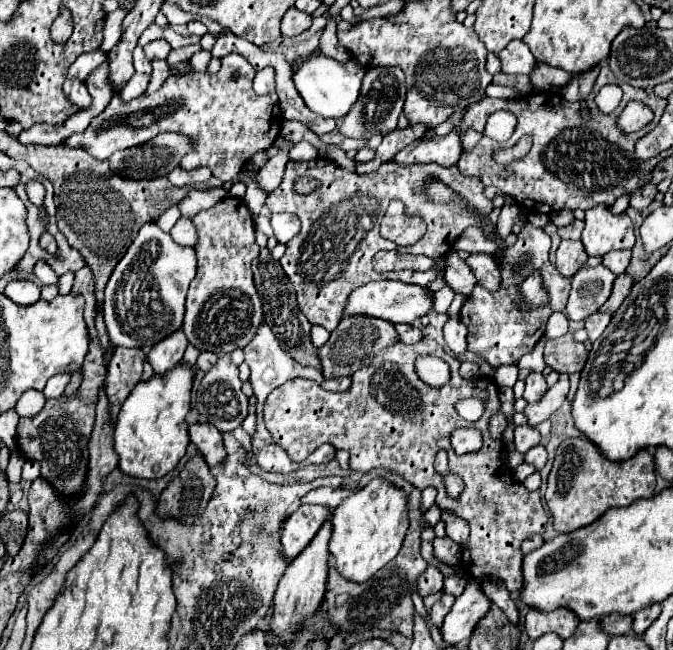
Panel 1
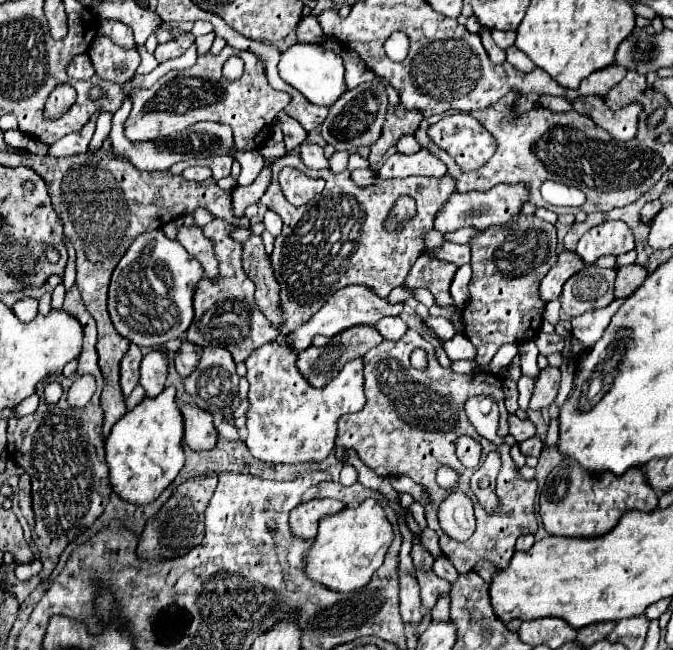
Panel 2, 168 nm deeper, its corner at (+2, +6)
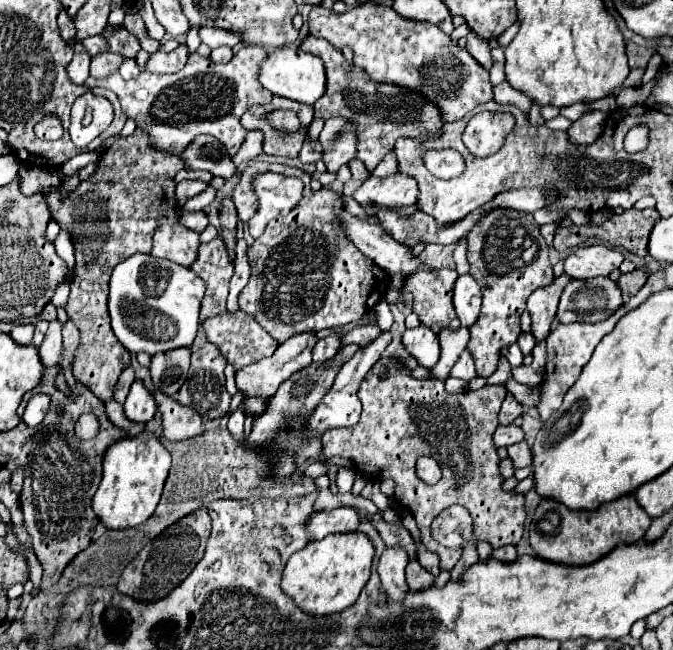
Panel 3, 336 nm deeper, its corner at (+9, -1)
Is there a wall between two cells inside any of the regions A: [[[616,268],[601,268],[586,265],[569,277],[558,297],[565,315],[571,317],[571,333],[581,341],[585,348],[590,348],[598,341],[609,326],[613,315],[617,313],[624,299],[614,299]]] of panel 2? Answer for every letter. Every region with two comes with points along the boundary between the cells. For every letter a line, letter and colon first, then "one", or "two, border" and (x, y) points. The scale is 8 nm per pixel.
A: two, border (614, 299), (605, 306), (571, 317)

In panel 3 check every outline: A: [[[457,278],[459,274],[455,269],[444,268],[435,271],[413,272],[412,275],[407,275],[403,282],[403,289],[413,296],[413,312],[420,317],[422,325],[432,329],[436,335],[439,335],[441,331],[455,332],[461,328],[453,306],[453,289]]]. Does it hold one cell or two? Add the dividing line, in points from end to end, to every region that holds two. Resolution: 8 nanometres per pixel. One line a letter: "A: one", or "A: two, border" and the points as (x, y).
A: one

